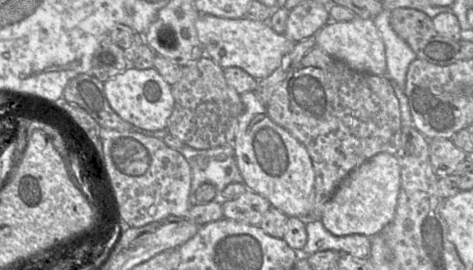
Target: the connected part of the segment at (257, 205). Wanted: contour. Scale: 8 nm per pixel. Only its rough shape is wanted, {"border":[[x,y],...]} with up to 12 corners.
{"border":[[246,190],[221,202],[225,218],[258,226],[271,207]]}

